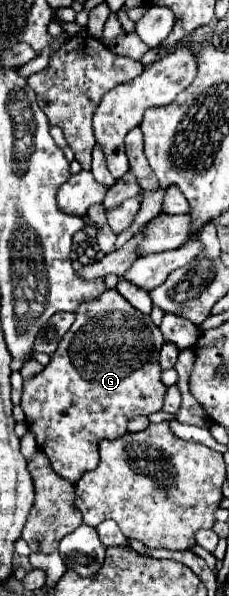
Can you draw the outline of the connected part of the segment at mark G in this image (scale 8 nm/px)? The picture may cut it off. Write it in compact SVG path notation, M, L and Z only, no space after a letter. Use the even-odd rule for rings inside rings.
M105 291L99 297L91 299L91 301L83 301L77 311L75 311L75 323L71 325L71 329L65 333L65 337L59 341L57 351L51 355L51 363L35 377L27 379L23 385L23 397L21 397L21 407L25 411L27 417L27 427L37 435L37 445L47 453L47 457L51 459L53 469L65 477L67 481L75 483L85 471L95 469L99 465L99 441L103 439L117 439L121 435L127 433L127 423L129 419L137 417L137 415L151 415L155 411L161 411L163 407L163 399L165 399L165 391L167 387L161 383L161 367L157 365L157 355L155 351L159 351L159 347L163 345L163 337L161 331L151 323L149 317L145 317L143 313L137 313L137 309L133 309L129 305L129 301L125 301L125 297L121 297L117 291Z

